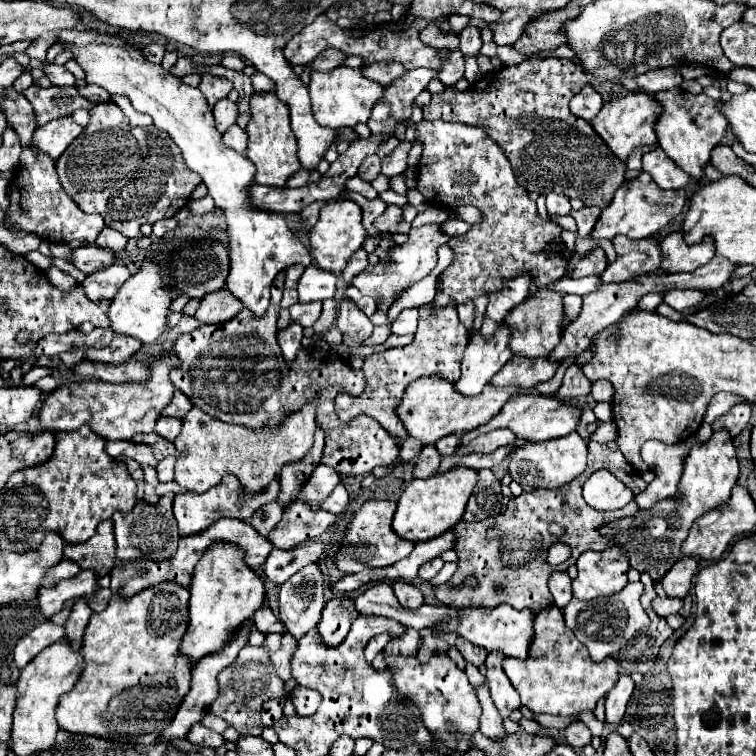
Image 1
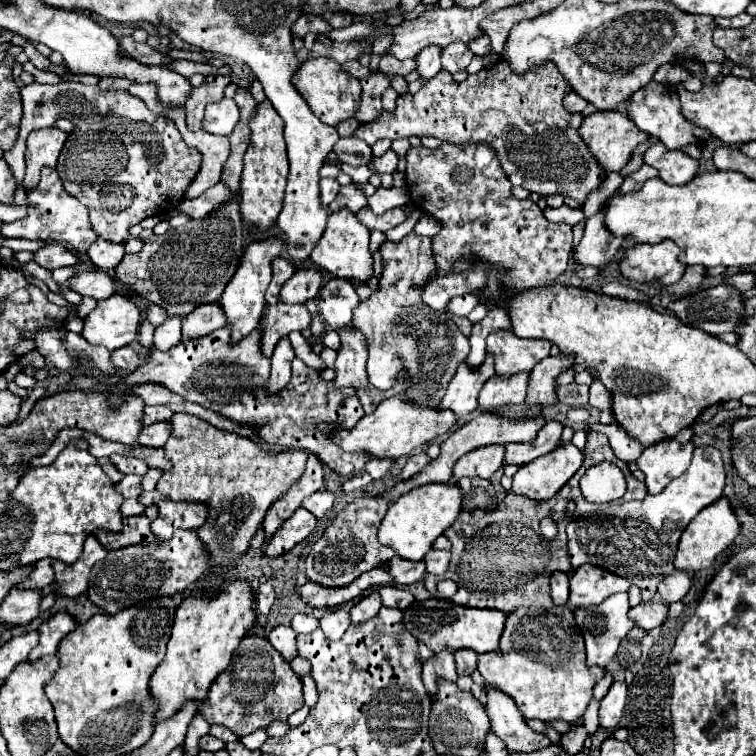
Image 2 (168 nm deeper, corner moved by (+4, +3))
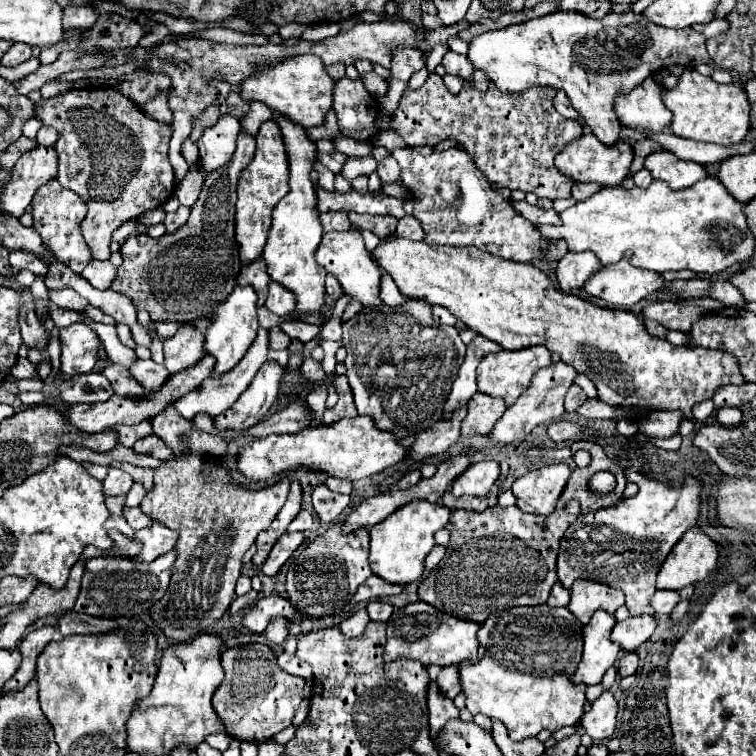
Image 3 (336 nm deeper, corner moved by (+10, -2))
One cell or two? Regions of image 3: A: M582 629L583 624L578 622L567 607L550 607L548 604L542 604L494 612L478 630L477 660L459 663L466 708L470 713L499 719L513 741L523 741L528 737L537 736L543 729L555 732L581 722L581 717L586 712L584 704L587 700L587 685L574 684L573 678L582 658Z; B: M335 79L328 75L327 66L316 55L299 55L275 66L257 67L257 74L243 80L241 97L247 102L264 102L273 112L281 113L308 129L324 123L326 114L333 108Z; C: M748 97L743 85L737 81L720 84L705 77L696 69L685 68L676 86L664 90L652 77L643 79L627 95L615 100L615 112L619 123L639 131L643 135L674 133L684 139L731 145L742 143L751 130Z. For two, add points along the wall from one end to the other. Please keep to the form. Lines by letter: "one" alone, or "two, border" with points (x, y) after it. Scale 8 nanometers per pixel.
A: one
B: one
C: two, border (663, 89), (661, 99), (672, 114), (669, 131)

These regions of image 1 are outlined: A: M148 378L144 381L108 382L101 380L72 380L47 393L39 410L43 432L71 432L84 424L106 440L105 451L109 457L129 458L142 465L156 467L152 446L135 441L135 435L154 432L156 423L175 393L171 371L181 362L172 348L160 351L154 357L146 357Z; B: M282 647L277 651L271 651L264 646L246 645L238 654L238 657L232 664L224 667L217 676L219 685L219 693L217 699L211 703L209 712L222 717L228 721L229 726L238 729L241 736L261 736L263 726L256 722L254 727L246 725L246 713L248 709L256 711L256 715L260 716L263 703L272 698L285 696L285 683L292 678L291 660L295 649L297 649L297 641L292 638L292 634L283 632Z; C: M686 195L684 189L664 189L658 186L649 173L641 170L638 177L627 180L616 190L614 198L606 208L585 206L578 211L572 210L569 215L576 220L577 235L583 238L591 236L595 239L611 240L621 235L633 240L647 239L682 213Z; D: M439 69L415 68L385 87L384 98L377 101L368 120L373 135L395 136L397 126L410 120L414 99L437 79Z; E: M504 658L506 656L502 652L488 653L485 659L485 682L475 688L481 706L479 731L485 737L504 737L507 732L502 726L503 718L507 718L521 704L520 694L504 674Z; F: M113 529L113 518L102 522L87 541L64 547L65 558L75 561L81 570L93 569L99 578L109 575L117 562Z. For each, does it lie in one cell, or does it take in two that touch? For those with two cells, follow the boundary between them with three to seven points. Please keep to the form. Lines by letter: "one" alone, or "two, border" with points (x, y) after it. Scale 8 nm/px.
A: two, border (106, 440), (120, 439), (134, 440)
B: two, border (268, 650), (268, 658), (274, 672), (284, 683)
C: two, border (603, 208), (591, 230), (591, 235)
D: one
E: two, border (486, 681), (491, 699), (503, 717)
F: one

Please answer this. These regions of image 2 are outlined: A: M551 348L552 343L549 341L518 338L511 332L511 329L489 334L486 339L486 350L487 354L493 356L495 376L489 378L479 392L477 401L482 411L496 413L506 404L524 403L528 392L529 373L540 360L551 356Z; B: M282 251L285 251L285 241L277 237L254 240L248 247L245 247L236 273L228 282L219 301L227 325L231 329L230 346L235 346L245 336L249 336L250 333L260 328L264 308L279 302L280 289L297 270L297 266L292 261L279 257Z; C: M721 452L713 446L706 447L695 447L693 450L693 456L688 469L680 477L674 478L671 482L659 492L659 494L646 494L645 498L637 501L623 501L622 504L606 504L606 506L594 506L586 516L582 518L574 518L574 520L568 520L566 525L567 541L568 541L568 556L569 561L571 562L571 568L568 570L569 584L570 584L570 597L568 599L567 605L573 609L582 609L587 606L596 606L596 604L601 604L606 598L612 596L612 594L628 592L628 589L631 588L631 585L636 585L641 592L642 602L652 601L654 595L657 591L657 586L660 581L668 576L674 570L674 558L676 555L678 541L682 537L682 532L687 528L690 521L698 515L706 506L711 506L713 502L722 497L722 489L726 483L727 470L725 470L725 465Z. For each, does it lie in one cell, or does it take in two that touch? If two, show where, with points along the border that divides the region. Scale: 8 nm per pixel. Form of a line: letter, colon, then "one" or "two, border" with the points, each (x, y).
A: two, border (528, 373), (516, 373), (507, 378), (495, 375)
B: two, border (278, 257), (274, 257), (270, 263), (269, 280), (264, 294), (266, 305)
C: two, border (569, 577), (580, 565), (592, 563), (611, 573), (624, 577), (631, 584)

